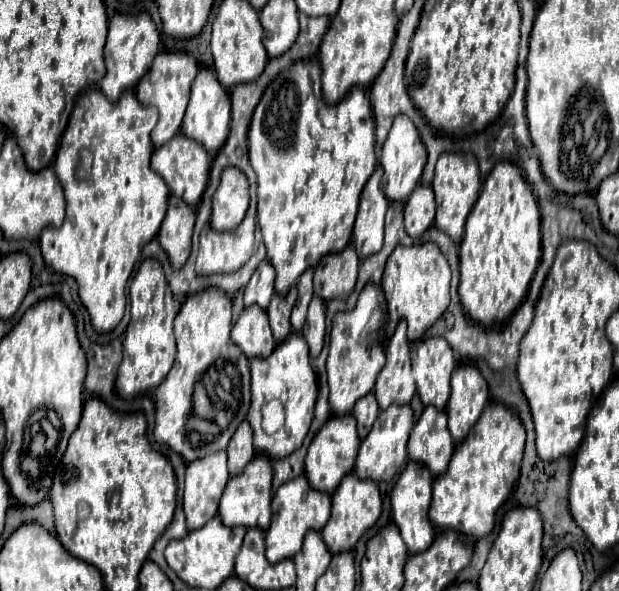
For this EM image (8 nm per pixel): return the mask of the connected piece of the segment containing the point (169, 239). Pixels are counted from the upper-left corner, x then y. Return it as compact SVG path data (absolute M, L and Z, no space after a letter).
M172 196L168 202L166 218L158 232L158 242L168 254L168 260L174 270L180 270L190 254L192 230L196 222L196 212L182 200Z

